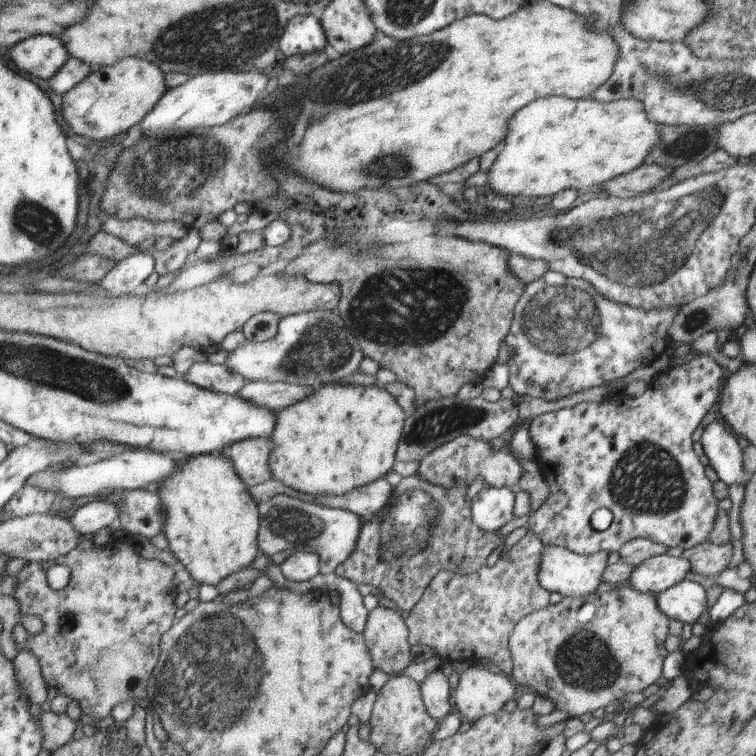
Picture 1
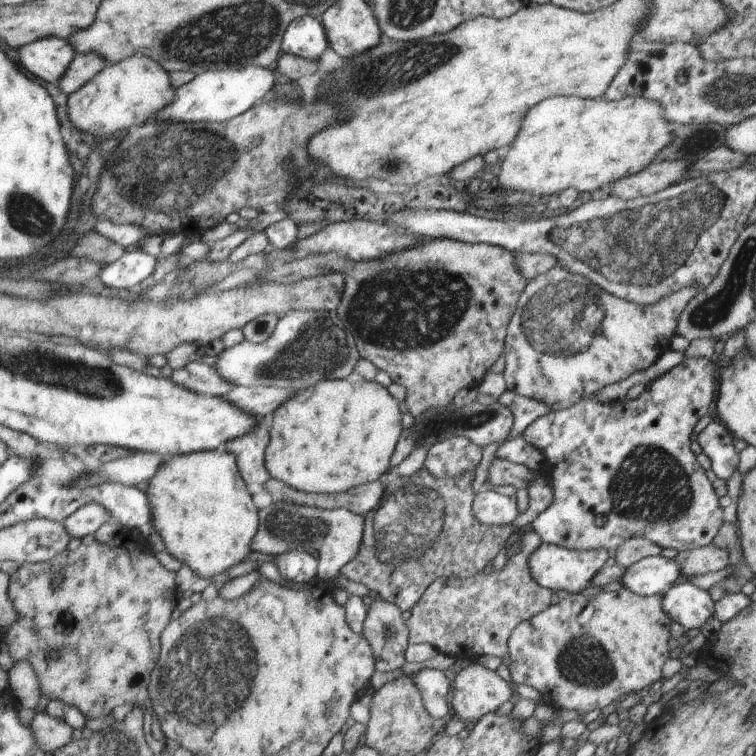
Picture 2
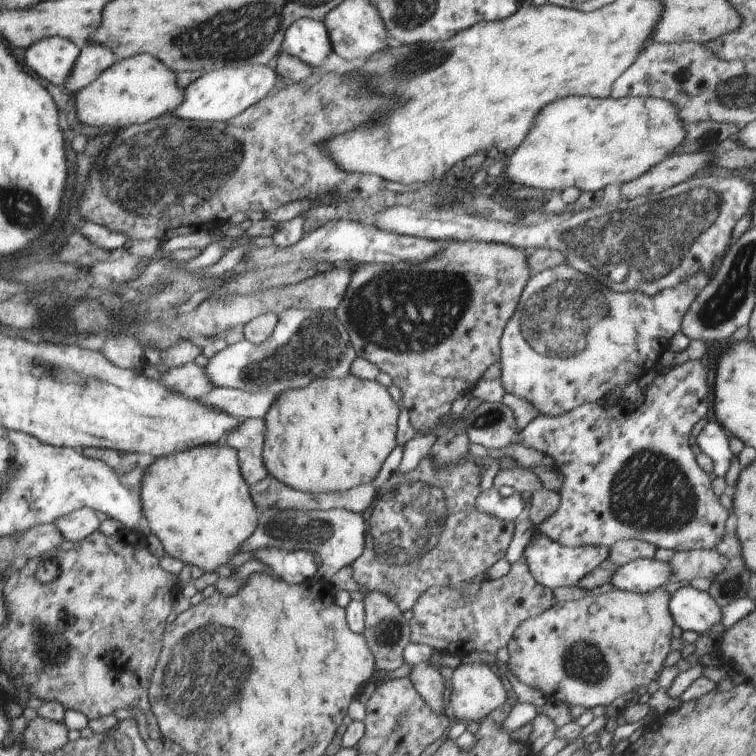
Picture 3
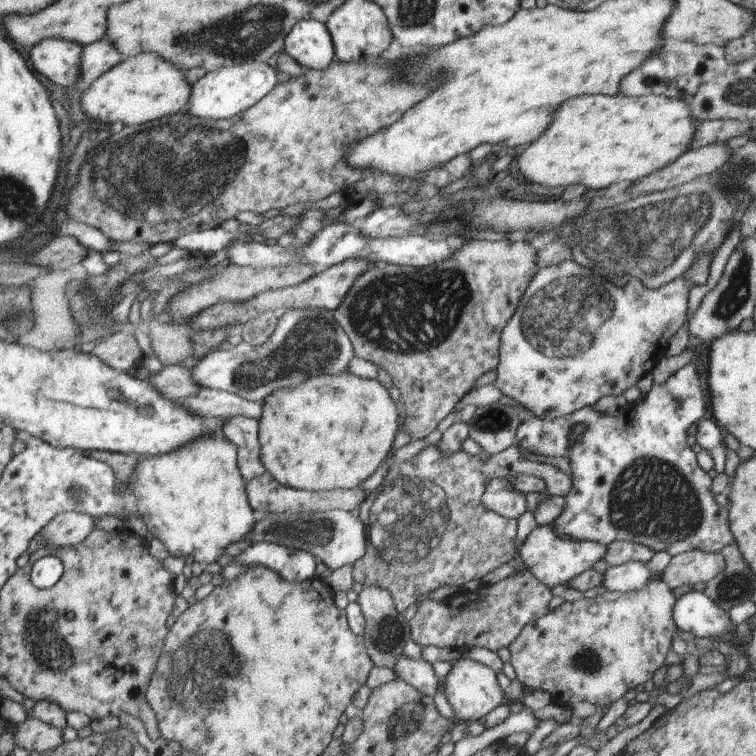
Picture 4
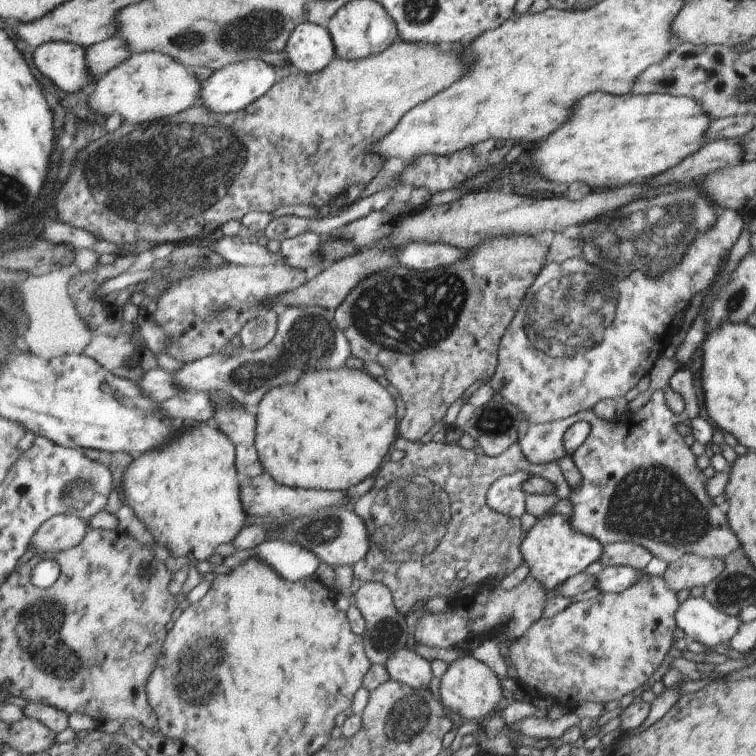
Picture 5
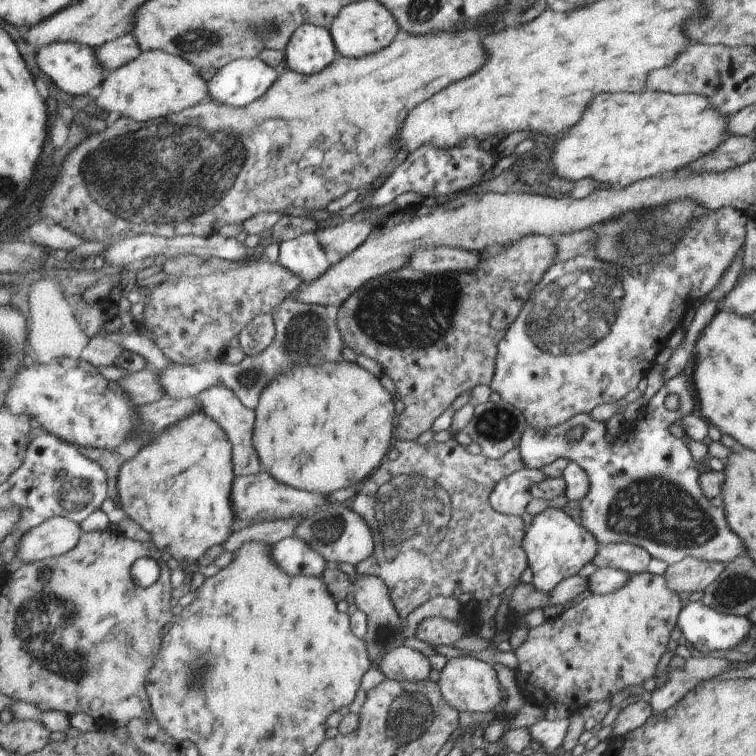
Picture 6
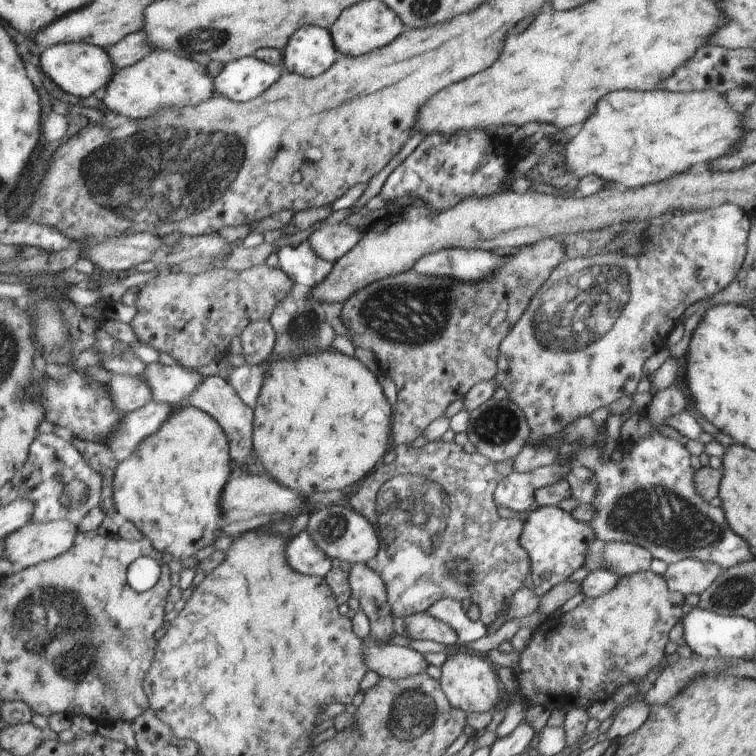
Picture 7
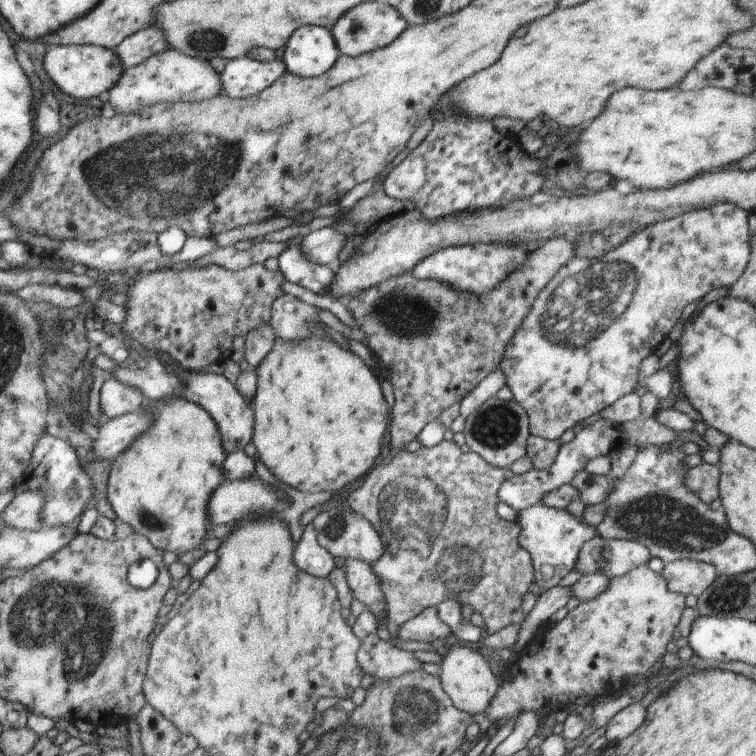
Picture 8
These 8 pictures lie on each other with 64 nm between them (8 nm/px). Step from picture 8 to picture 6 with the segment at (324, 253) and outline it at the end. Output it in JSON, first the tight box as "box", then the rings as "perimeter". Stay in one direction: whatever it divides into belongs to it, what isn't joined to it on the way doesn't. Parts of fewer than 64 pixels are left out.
{"box":[315,220,375,265],"perimeter":[[[345,220],[338,226],[315,232],[318,244],[324,248],[331,265],[340,262],[370,238],[375,225],[370,220],[355,222]]]}

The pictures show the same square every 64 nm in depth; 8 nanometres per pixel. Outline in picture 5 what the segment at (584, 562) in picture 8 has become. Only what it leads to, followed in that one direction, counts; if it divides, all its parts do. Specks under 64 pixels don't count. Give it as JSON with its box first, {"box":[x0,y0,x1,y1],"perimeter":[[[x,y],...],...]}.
{"box":[599,541,652,573],"perimeter":[[[616,541],[603,545],[599,561],[607,567],[632,567],[642,573],[652,557],[652,553],[642,545]]]}

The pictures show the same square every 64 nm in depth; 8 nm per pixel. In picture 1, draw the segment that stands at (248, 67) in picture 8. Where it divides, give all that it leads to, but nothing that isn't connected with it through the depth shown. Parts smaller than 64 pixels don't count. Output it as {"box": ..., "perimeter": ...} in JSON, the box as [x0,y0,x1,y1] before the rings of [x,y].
{"box":[140,70,268,135],"perimeter":[[[222,70],[218,74],[204,74],[194,80],[168,89],[159,104],[141,122],[140,130],[144,135],[173,135],[176,131],[191,131],[198,127],[220,126],[234,116],[240,115],[244,108],[254,106],[258,96],[266,90],[268,76],[258,70]]]}

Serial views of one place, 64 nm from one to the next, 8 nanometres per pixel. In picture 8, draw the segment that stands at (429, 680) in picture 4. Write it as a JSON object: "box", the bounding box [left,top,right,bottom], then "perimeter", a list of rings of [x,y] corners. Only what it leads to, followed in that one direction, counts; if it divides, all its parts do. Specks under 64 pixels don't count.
{"box":[358,633,422,680],"perimeter":[[[376,633],[370,634],[362,642],[358,654],[364,674],[377,680],[391,680],[422,669],[422,662],[414,656],[414,652],[397,648]]]}

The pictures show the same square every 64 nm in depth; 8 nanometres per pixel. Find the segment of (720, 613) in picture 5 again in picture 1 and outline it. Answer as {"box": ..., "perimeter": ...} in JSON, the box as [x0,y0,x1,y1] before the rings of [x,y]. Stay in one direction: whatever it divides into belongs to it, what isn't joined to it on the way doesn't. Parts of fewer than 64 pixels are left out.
{"box":[656,580,706,624],"perimeter":[[[682,580],[656,595],[659,608],[664,614],[694,624],[706,610],[706,590],[699,583]]]}

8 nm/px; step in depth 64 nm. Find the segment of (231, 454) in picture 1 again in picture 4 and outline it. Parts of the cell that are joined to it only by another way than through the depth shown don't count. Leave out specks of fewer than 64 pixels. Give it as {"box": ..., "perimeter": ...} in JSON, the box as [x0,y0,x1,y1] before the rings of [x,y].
{"box":[220,416,265,480],"perimeter":[[[231,416],[223,420],[220,433],[239,448],[239,467],[246,480],[262,476],[265,466],[261,461],[258,419]]]}

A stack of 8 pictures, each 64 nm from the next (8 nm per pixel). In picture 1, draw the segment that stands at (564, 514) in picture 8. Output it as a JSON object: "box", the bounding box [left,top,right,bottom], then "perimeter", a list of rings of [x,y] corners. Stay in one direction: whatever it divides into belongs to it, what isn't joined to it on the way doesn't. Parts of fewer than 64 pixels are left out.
{"box":[539,546,608,600],"perimeter":[[[547,546],[539,564],[539,583],[548,592],[558,592],[568,600],[594,593],[600,584],[600,576],[606,570],[608,554],[600,551],[594,554],[575,553],[571,549],[556,546]]]}

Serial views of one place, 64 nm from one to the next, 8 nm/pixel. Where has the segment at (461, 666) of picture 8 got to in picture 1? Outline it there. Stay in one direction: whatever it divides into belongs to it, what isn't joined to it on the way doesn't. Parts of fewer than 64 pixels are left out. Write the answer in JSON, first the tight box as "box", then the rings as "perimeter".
{"box":[452,666,516,722],"perimeter":[[[472,666],[462,672],[459,676],[459,683],[453,688],[454,695],[452,697],[452,705],[455,712],[463,721],[476,722],[482,719],[482,716],[493,715],[497,713],[516,692],[512,680],[508,680],[503,674],[490,672],[482,666]]]}

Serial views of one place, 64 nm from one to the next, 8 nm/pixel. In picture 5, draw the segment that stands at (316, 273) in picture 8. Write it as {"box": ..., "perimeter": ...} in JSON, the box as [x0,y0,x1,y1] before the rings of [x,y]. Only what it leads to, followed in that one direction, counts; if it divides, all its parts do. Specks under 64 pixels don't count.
{"box":[279,231,323,271],"perimeter":[[[314,231],[300,233],[298,236],[291,236],[281,242],[279,252],[283,257],[284,264],[301,271],[312,268],[312,262],[318,266],[323,258],[318,255],[321,250],[322,237]]]}

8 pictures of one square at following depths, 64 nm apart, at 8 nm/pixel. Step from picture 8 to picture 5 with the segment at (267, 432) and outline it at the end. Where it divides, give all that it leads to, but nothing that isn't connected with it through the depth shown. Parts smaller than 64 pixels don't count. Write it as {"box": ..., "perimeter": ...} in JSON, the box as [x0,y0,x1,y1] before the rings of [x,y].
{"box":[255,367,399,491],"perimeter":[[[343,367],[337,369],[316,369],[312,372],[302,374],[298,378],[298,382],[294,385],[284,385],[283,387],[273,388],[264,395],[260,406],[255,411],[256,417],[256,436],[255,447],[257,448],[263,470],[278,482],[278,484],[286,487],[300,487],[303,489],[320,489],[330,491],[347,491],[351,486],[356,486],[365,478],[372,477],[378,470],[378,466],[382,464],[384,456],[388,454],[392,442],[396,440],[396,424],[399,424],[396,418],[396,402],[392,398],[392,394],[380,386],[372,376],[368,376],[366,372],[352,367]]]}

